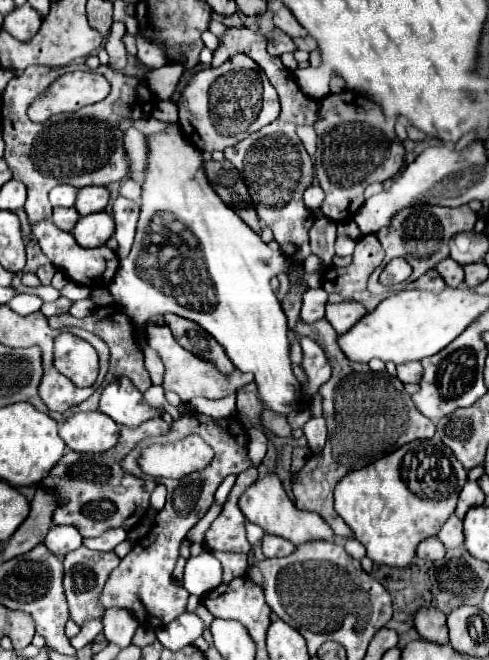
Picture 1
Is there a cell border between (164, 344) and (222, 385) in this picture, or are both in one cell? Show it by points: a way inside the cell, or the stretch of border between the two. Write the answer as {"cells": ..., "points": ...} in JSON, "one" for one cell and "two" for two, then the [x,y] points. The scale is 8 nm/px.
{"cells":"one","points":[[191,373]]}

